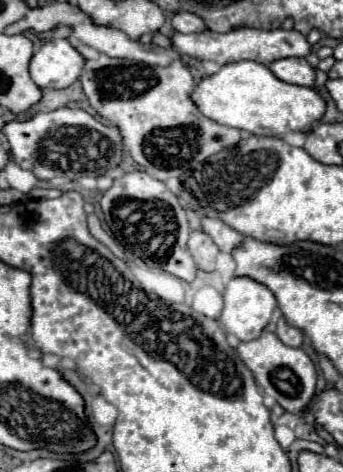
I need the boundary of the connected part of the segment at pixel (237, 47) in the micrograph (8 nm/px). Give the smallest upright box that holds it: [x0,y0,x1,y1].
[173,28,313,64]

